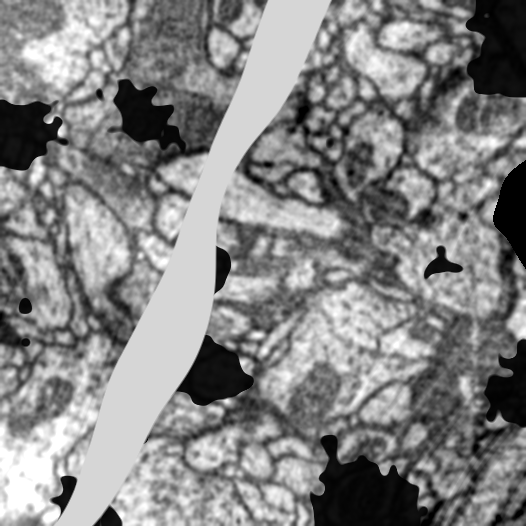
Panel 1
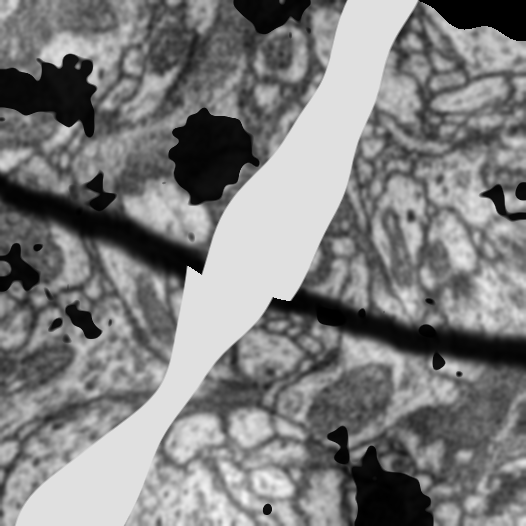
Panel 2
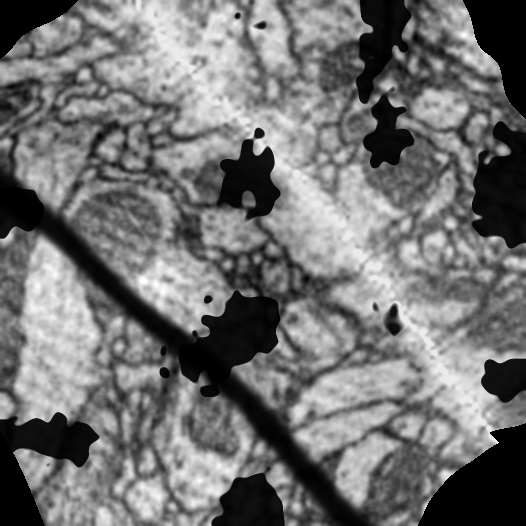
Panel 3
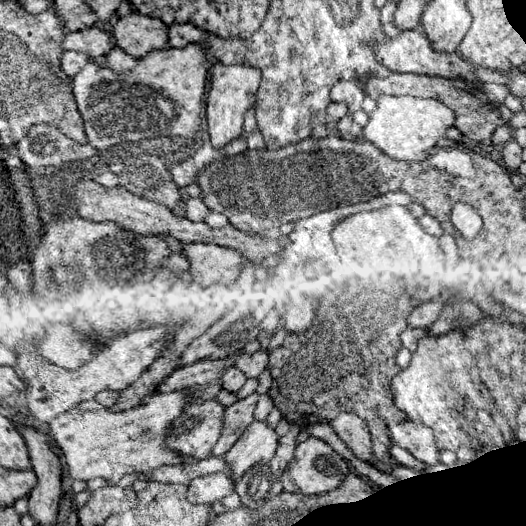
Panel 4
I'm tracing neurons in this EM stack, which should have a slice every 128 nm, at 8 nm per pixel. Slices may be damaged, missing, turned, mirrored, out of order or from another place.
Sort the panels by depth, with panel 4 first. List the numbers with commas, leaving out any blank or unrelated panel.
4, 1, 2, 3

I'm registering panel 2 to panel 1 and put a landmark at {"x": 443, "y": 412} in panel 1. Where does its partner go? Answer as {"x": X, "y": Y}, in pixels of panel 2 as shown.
{"x": 467, "y": 443}

